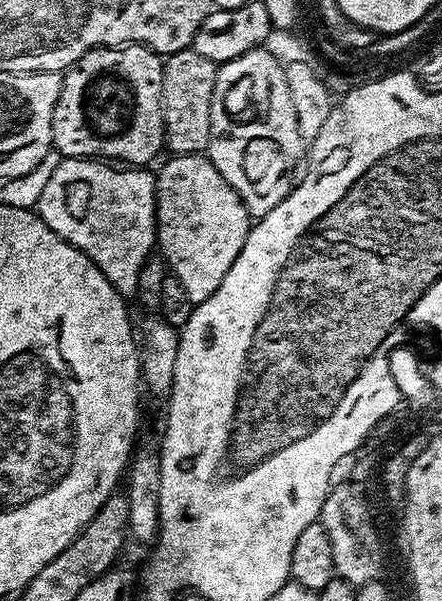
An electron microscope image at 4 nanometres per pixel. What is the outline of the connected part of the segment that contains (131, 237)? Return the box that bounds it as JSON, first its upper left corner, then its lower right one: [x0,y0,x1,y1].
[35,157,157,297]

